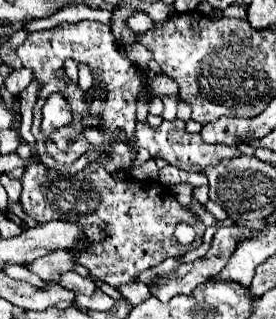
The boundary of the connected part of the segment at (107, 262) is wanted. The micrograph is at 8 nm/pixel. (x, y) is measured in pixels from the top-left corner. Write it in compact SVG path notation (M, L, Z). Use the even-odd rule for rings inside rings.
M34 163L26 167L26 173L22 175L22 185L22 209L38 223L62 217L66 221L80 221L82 225L110 225L110 235L106 237L106 241L100 245L90 245L88 249L80 249L78 261L80 265L88 267L92 275L112 287L128 285L136 281L140 271L146 271L166 261L168 257L178 259L202 243L202 221L196 219L192 211L186 211L166 185L138 181L130 177L124 181L116 181L100 163L88 163L86 169L76 175L62 175L56 169L48 169L44 163ZM178 223L190 223L196 229L196 239L190 245L182 245L174 237L174 229Z

